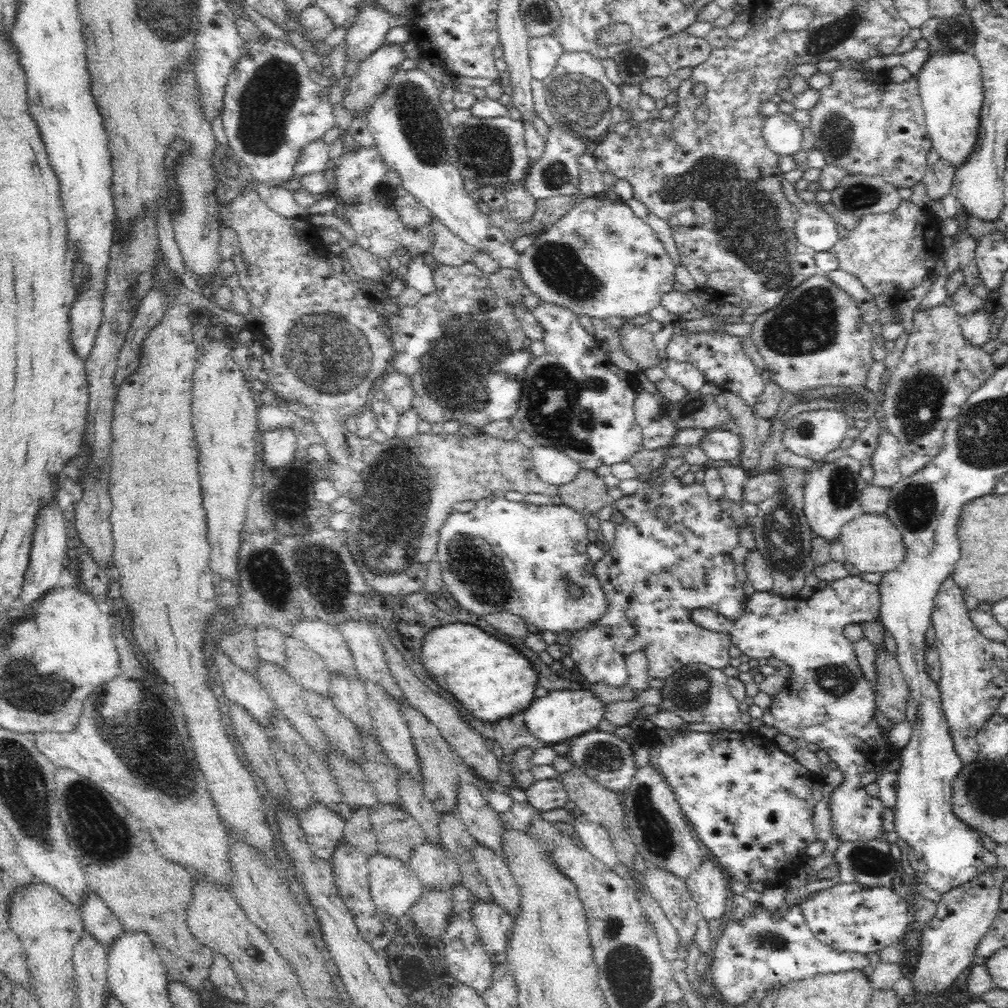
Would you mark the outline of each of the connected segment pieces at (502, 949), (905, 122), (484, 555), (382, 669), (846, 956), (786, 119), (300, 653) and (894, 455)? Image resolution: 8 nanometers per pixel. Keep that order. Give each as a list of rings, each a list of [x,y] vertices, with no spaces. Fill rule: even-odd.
[[[476,897],[471,912],[479,939],[488,956],[495,964],[505,964],[506,946],[510,940],[514,919],[493,897],[490,900],[477,900]]]
[[[840,61],[840,68],[829,73],[831,83],[820,89],[818,102],[809,110],[811,118],[809,130],[813,132],[816,138],[813,149],[822,150],[822,153],[824,153],[824,157],[826,158],[826,165],[838,165],[850,174],[880,176],[884,178],[884,181],[896,186],[898,189],[911,188],[913,185],[923,182],[926,170],[929,168],[926,156],[932,148],[931,138],[930,135],[928,135],[927,124],[925,123],[925,112],[923,111],[923,106],[921,105],[917,75],[912,74],[912,76],[910,76],[910,80],[906,80],[906,82],[902,82],[902,84],[891,82],[888,76],[886,78],[882,78],[880,82],[874,82],[874,80],[872,80],[872,72],[858,70],[858,66],[860,66],[860,64],[862,64],[862,61]],[[886,84],[890,84],[891,88],[898,88],[898,92],[900,92],[900,94],[886,94],[886,92],[884,92],[884,86],[886,86]]]
[[[494,495],[480,500],[476,503],[475,508],[469,512],[452,511],[439,528],[439,541],[437,544],[437,553],[434,558],[441,564],[441,574],[445,582],[445,588],[451,593],[451,596],[457,600],[462,608],[471,611],[472,614],[488,616],[496,612],[509,612],[516,616],[521,616],[532,630],[543,633],[544,631],[552,632],[558,635],[564,631],[582,631],[587,627],[593,626],[602,619],[608,610],[608,601],[604,595],[604,589],[600,579],[594,575],[595,563],[590,560],[586,553],[588,540],[587,516],[566,505],[536,505],[525,501],[510,501],[505,497],[500,498]]]
[[[354,621],[348,622],[346,626],[338,626],[337,630],[347,641],[359,678],[380,686],[396,703],[404,702],[403,691],[388,667],[387,652],[379,644],[378,636],[372,628],[368,624]]]
[[[797,902],[780,919],[773,916],[777,913],[769,912],[756,904],[756,910],[742,920],[726,917],[721,928],[721,936],[716,938],[711,952],[711,964],[708,966],[707,976],[710,976],[715,990],[721,995],[721,1000],[728,1006],[740,1006],[746,1002],[761,1004],[772,986],[784,987],[796,980],[806,980],[816,974],[838,974],[848,970],[862,970],[870,965],[870,959],[859,952],[844,952],[820,942],[806,924],[802,907]]]
[[[778,111],[772,116],[765,117],[761,131],[768,148],[784,157],[793,156],[801,150],[804,138],[802,129],[791,115]]]
[[[292,636],[284,637],[287,673],[306,691],[330,697],[330,676],[322,658]]]
[[[880,430],[878,447],[874,450],[870,465],[874,469],[874,477],[870,484],[890,488],[901,479],[899,460],[902,456],[902,445],[892,432]]]

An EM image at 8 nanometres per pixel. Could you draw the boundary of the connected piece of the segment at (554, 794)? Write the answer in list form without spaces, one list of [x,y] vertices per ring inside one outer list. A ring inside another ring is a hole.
[[[555,779],[538,780],[525,790],[527,801],[540,812],[564,808],[569,796],[562,782]]]

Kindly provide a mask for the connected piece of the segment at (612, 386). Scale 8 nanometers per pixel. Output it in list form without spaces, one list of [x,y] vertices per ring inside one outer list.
[[[541,302],[533,309],[533,315],[543,328],[545,353],[529,363],[522,383],[522,394],[518,410],[514,416],[522,421],[526,431],[536,445],[554,448],[575,460],[581,469],[596,470],[598,466],[626,462],[643,448],[642,427],[636,421],[634,398],[636,388],[635,374],[614,365],[602,351],[595,336],[590,335],[580,325],[580,319],[570,309]]]

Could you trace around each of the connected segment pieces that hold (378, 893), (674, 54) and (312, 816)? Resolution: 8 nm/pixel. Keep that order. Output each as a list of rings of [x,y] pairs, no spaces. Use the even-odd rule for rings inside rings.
[[[379,852],[367,858],[367,866],[370,869],[370,894],[378,910],[384,915],[390,915],[393,920],[407,913],[410,914],[412,904],[418,902],[422,894],[423,884],[419,878],[401,860],[388,858]]]
[[[680,31],[654,43],[651,49],[661,54],[668,61],[670,68],[676,71],[678,68],[694,68],[702,64],[713,48],[705,37]]]
[[[314,802],[314,806],[310,806],[308,810],[300,810],[297,813],[311,851],[322,860],[332,860],[334,848],[345,840],[344,819],[320,802]]]

